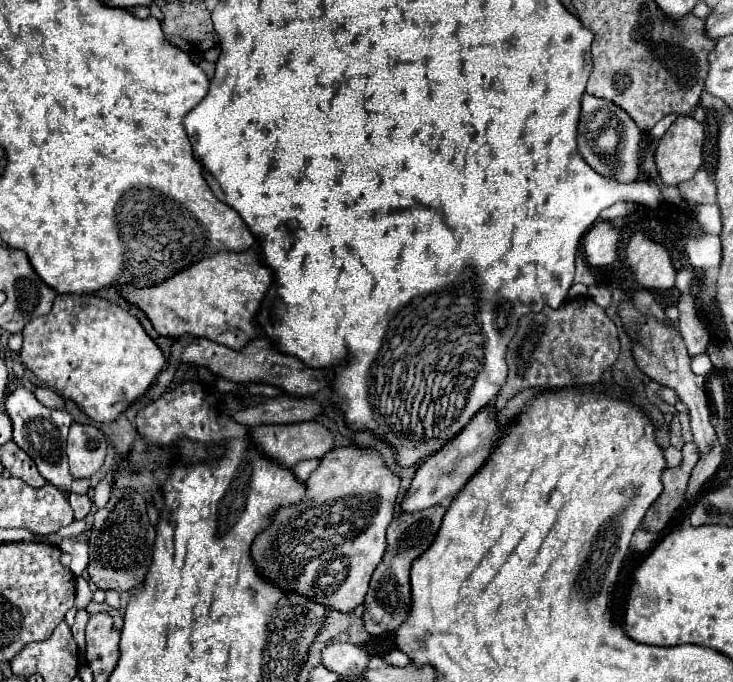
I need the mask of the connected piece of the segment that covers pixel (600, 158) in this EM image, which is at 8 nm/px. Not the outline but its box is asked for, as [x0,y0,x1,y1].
[579,95,641,183]

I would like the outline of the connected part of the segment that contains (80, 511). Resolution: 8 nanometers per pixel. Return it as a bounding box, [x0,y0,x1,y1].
[69,493,91,519]

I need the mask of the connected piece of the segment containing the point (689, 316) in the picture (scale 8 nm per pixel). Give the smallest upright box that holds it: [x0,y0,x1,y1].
[679,295,709,357]

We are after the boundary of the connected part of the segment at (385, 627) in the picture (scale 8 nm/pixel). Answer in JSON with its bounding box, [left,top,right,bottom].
[365,505,445,635]

